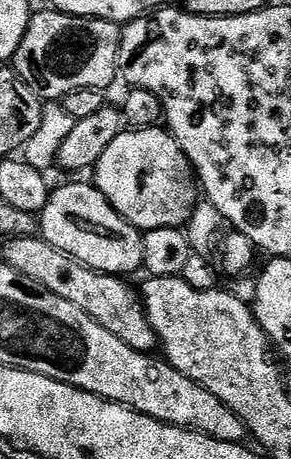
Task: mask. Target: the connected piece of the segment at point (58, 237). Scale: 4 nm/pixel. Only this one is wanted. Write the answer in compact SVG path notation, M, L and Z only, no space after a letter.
M92 183L54 187L47 206L39 213L39 232L43 239L51 242L51 246L63 250L63 254L94 268L96 272L129 278L132 272L142 271L141 229L127 223Z

